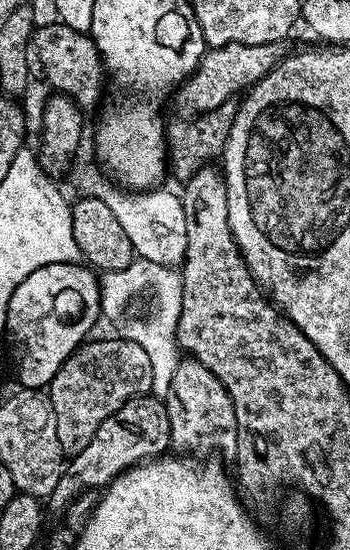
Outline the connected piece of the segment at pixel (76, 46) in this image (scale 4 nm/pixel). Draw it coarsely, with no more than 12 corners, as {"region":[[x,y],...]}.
{"region":[[34,30],[45,83],[82,110],[108,72],[89,34]]}

